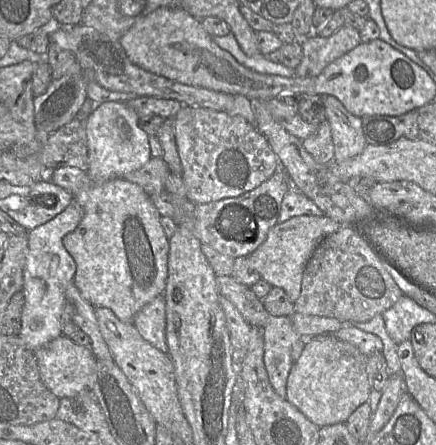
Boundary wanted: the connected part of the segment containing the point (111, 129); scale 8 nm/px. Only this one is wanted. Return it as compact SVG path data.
M122 101L98 105L85 120L89 167L87 174L94 183L102 183L143 167L151 158L149 136L138 126L139 117Z

